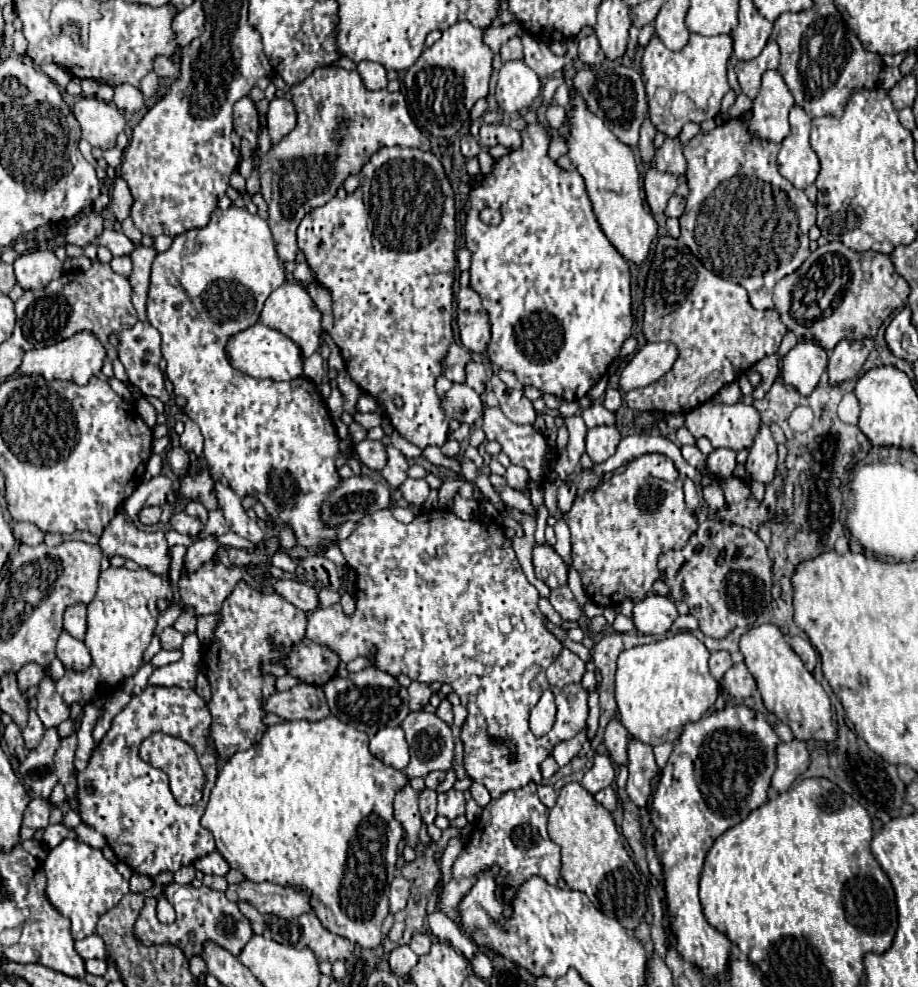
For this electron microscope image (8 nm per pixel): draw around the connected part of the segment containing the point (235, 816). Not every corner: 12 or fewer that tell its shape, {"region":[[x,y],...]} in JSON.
{"region":[[336,716],[268,726],[202,826],[382,944],[408,776]]}

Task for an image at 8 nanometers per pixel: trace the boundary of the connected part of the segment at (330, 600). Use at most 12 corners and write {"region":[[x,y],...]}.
{"region":[[320,588],[320,606],[340,602],[340,594],[330,588]]}

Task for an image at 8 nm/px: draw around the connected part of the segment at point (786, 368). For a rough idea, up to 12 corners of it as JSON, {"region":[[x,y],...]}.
{"region":[[802,338],[782,358],[782,378],[808,396],[828,352]]}

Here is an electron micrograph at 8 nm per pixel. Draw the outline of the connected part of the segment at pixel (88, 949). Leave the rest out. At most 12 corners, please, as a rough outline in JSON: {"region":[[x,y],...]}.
{"region":[[98,934],[74,944],[84,960],[98,958],[112,964]]}

